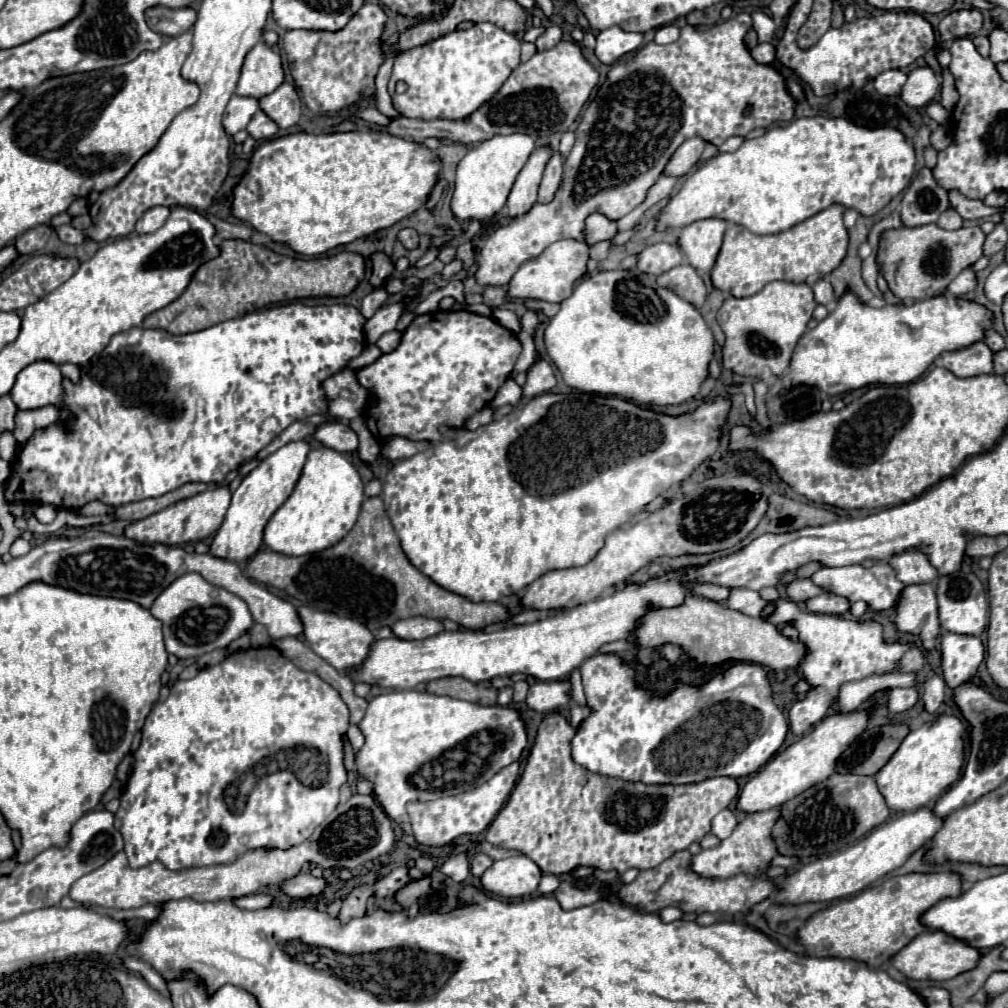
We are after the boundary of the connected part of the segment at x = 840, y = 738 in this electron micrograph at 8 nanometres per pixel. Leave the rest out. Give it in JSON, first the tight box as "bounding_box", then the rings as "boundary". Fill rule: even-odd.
{"bounding_box":[737,711,867,815],"boundary":[[[855,711],[855,713],[835,713],[827,715],[823,721],[813,727],[813,731],[805,733],[799,741],[789,745],[787,749],[779,751],[775,757],[771,757],[741,789],[741,795],[737,799],[737,811],[749,815],[757,811],[769,811],[773,807],[779,807],[781,803],[797,797],[805,789],[825,781],[829,775],[833,775],[833,765],[837,757],[841,755],[841,749],[845,745],[851,745],[857,735],[863,733],[867,727],[867,713]]]}

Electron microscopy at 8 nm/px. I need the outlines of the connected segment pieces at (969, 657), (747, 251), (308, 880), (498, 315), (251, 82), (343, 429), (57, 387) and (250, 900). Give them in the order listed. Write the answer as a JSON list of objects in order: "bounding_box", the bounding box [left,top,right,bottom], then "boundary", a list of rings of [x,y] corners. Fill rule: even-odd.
[{"bounding_box":[941,633,985,689],"boundary":[[[943,633],[941,635],[941,655],[943,655],[943,677],[945,683],[953,689],[977,673],[979,663],[983,661],[985,649],[979,637]]]},{"bounding_box":[711,205,849,297],"boundary":[[[831,205],[829,209],[775,235],[753,235],[739,225],[729,227],[711,271],[713,285],[731,297],[751,297],[775,279],[813,285],[829,275],[845,257],[849,235],[843,225],[843,211],[841,205]]]},{"bounding_box":[283,873,329,899],"boundary":[[[299,873],[283,883],[283,891],[293,899],[307,899],[313,895],[321,895],[327,887],[329,885],[323,877],[313,877],[311,873]]]},{"bounding_box":[493,309,521,333],"boundary":[[[493,309],[493,319],[499,325],[505,325],[505,329],[519,333],[521,325],[519,325],[519,317],[515,315],[515,311],[507,311],[507,309]]]},{"bounding_box":[235,41,283,99],"boundary":[[[259,41],[245,57],[235,93],[259,99],[265,97],[265,93],[273,93],[273,89],[277,89],[277,85],[281,83],[283,83],[281,55],[275,53],[265,41]]]},{"bounding_box":[313,421,357,453],"boundary":[[[331,421],[321,423],[315,429],[313,439],[329,449],[339,451],[339,453],[347,453],[347,451],[357,449],[357,435],[347,425],[341,425],[341,423],[331,423]]]},{"bounding_box":[11,361,63,411],"boundary":[[[37,361],[27,365],[11,389],[11,399],[23,411],[63,403],[63,375],[55,363]]]},{"bounding_box":[233,894,273,911],"boundary":[[[253,894],[233,899],[233,903],[243,909],[254,911],[272,905],[273,897],[267,894]]]}]

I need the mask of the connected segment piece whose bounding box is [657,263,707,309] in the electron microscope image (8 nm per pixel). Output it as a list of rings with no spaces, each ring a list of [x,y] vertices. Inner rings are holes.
[[[683,263],[679,267],[673,267],[671,271],[659,275],[657,285],[673,291],[681,299],[693,303],[697,309],[701,309],[701,305],[705,303],[705,295],[707,295],[705,283],[697,275],[697,271],[687,263]]]

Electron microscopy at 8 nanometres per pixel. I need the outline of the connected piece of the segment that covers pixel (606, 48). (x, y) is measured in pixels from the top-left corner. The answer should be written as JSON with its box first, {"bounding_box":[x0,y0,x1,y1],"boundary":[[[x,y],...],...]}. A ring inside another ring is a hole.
{"bounding_box":[595,27,643,65],"boundary":[[[609,27],[597,35],[595,55],[601,63],[613,65],[621,55],[635,51],[643,41],[641,33],[627,33],[619,27]]]}

